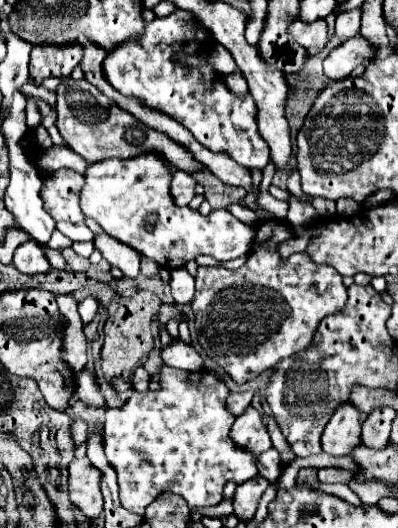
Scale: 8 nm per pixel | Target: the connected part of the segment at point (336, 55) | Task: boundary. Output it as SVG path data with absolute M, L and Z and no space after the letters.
M357 35L341 43L337 49L333 49L327 55L327 59L323 61L323 72L325 77L331 81L347 79L357 65L369 65L371 59L373 59L373 51L365 43L365 39Z

